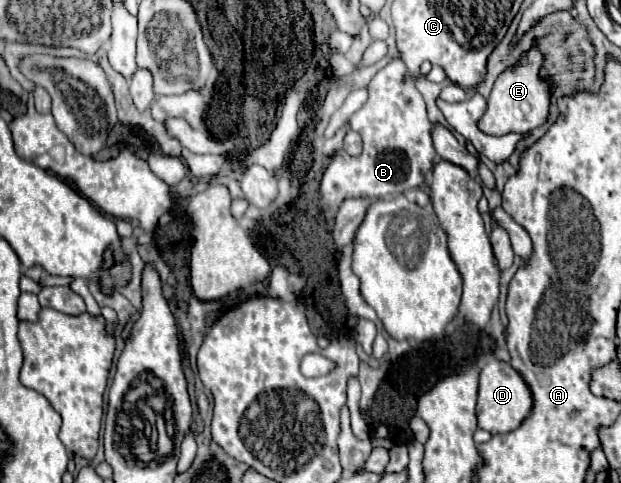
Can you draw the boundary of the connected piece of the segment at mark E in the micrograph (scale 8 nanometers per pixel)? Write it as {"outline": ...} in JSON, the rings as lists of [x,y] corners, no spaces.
{"outline":[[[532,47],[518,65],[504,71],[488,97],[488,109],[478,121],[478,129],[486,135],[508,135],[508,133],[526,133],[542,125],[548,117],[548,83],[540,79],[542,57],[536,47]]]}

